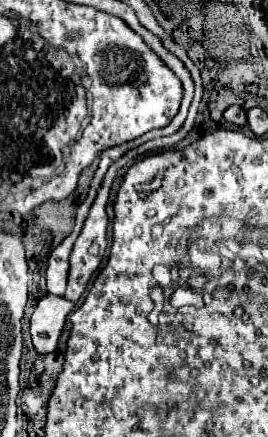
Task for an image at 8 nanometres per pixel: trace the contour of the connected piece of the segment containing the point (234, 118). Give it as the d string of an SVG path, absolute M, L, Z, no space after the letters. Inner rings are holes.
M230 105L226 111L224 111L224 119L232 125L238 125L238 127L244 127L246 125L246 111L240 107L240 105Z

